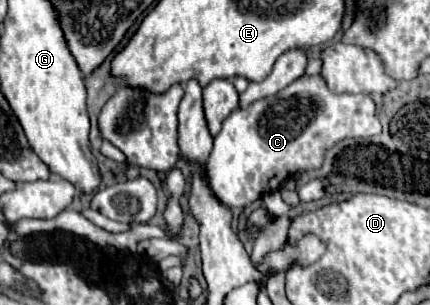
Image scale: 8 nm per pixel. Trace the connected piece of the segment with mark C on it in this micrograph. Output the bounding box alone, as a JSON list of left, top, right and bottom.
[205,75,379,207]

